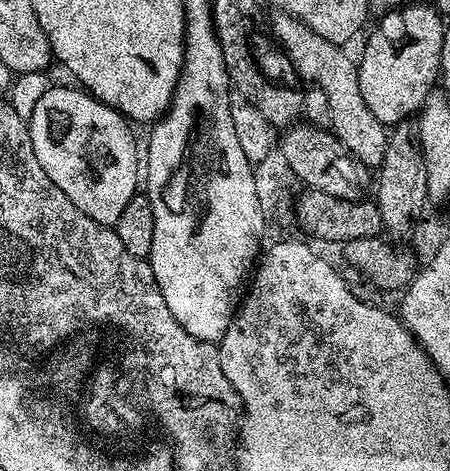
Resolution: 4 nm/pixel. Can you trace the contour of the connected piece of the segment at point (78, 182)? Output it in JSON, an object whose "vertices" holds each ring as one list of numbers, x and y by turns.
{"vertices":[[50,87,36,104,34,114,27,121,31,135,31,147,35,147,35,159,39,159,39,167,43,167,43,171,47,171,51,183,55,183,55,187,59,187,59,191,63,191,63,195,67,195,67,199,71,199,71,203,75,203,75,207,79,207,79,211,83,211,88,217,98,221,100,225,113,227,116,226,119,215,123,215,123,207,127,207,127,203,131,203,131,199,139,192,139,185,137,185,137,141,133,138,132,131,129,130,131,128,130,122,122,117,116,109,112,109,101,101,96,101,80,87,72,88,56,89,56,87]]}

